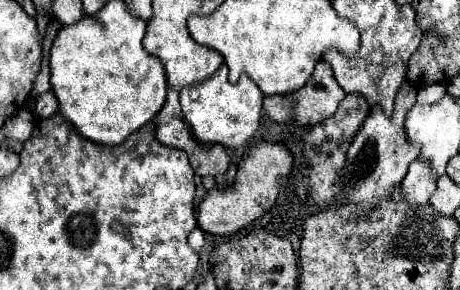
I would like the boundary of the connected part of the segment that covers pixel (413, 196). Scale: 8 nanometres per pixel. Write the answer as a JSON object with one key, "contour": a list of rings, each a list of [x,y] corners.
{"contour":[[[418,157],[412,161],[408,175],[402,181],[402,195],[410,205],[426,205],[432,193],[436,191],[436,173],[424,165],[424,159]]]}

